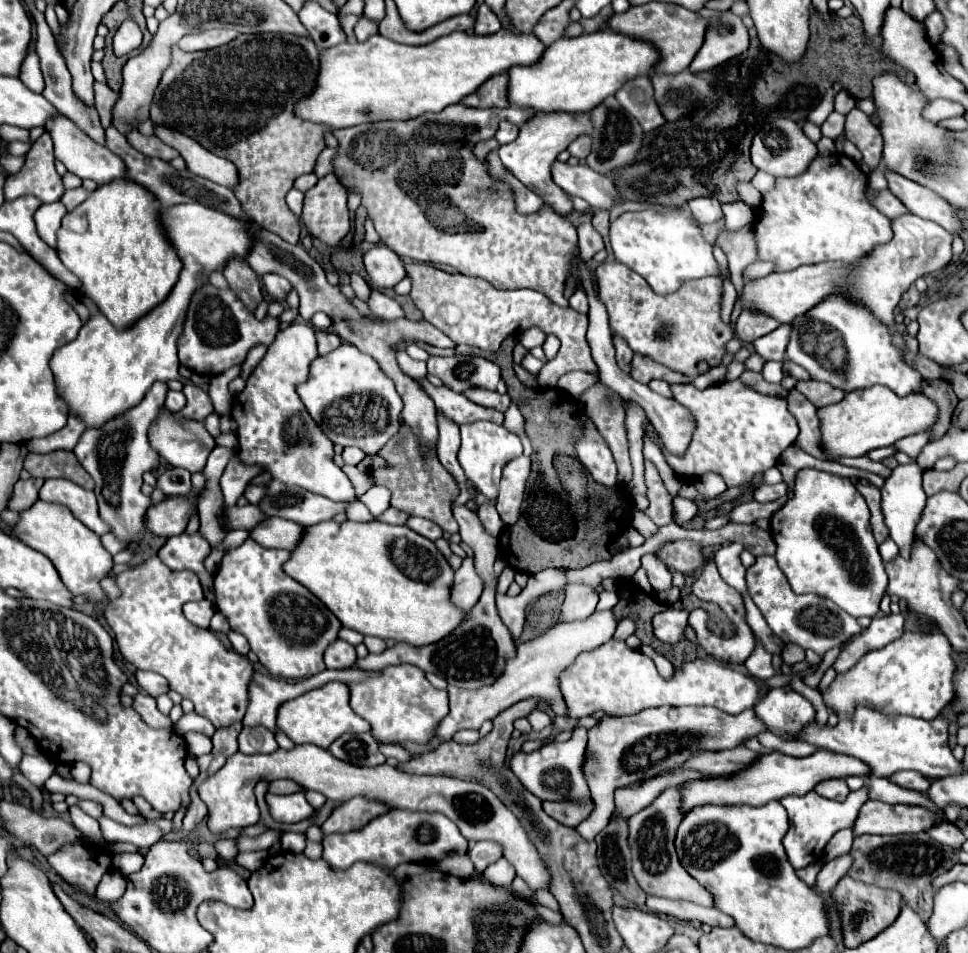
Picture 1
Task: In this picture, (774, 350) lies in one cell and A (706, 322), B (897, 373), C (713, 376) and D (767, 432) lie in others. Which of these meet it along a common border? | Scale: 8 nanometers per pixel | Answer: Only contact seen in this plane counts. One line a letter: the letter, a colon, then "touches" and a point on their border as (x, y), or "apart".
A: apart
B: touches (788, 340)
C: apart
D: apart

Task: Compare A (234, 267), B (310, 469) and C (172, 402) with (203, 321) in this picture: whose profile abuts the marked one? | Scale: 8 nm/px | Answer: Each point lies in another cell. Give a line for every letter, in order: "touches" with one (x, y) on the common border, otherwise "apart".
A: touches (240, 299)
B: touches (274, 338)
C: apart

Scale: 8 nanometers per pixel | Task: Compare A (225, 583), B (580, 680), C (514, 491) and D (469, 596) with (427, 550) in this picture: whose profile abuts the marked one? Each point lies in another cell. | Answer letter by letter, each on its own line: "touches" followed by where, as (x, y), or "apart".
A: touches (310, 591)
B: apart
C: apart
D: touches (449, 595)

